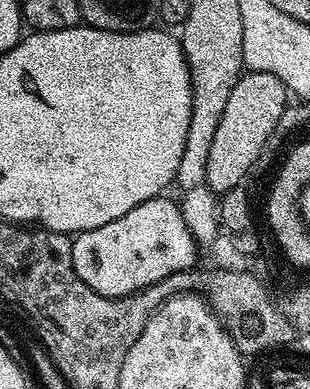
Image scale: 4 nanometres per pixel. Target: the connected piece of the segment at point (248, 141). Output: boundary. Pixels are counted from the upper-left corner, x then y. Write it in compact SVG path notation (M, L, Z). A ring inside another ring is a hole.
M247 71L240 76L237 87L233 87L225 103L221 123L217 123L217 132L209 146L209 163L205 163L205 175L212 193L222 195L244 184L247 172L258 163L267 140L277 133L282 112L288 104L288 91L277 75Z

